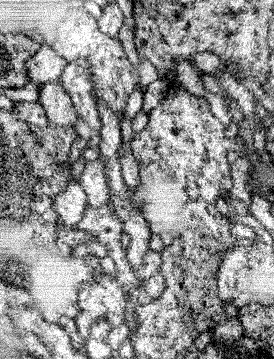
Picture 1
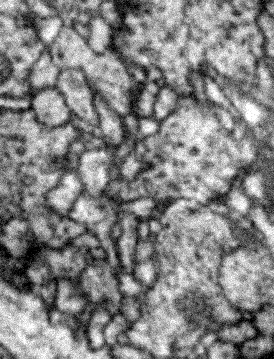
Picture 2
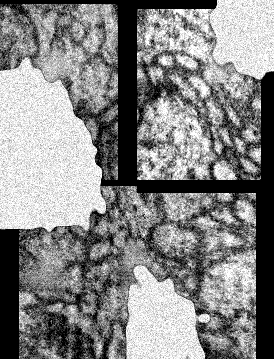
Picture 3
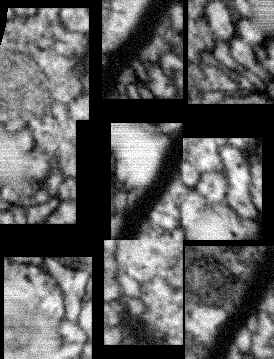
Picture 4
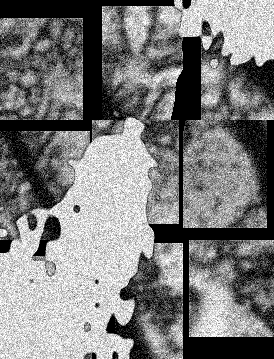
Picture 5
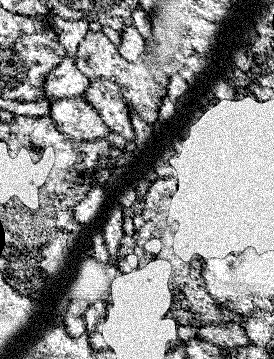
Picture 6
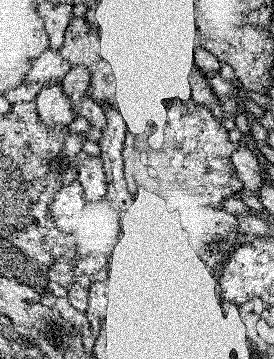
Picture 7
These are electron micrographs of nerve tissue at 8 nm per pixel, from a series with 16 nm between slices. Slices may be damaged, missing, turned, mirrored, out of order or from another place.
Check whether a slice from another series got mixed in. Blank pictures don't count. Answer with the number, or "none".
5

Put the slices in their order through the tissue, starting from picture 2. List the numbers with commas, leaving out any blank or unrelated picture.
2, 6, 1, 7, 3, 4

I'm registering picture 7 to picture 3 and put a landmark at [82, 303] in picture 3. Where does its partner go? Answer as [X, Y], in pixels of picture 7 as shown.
[72, 298]

